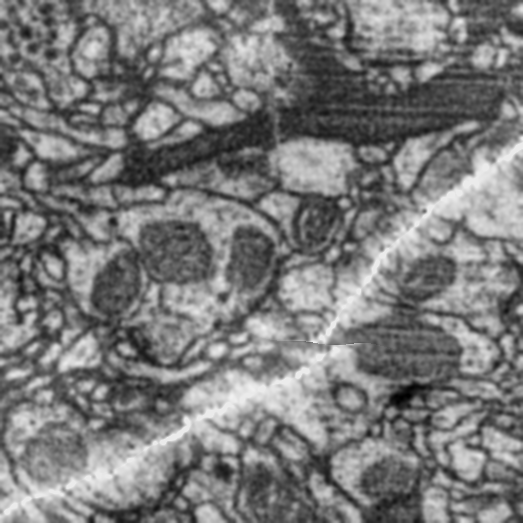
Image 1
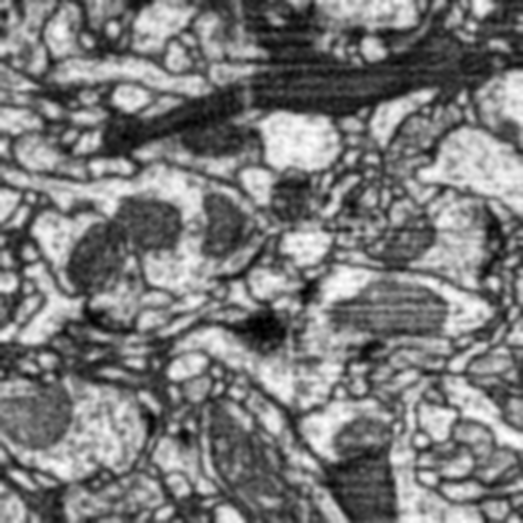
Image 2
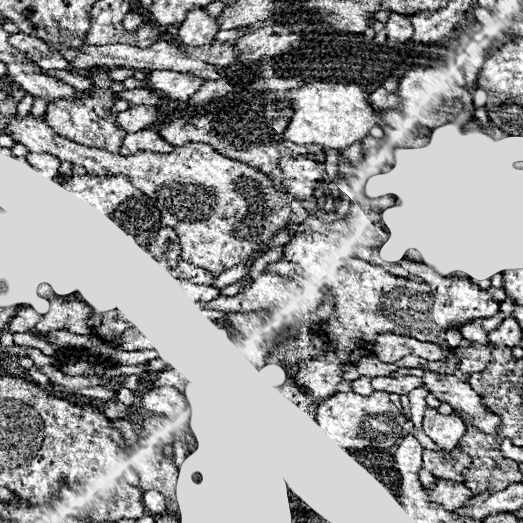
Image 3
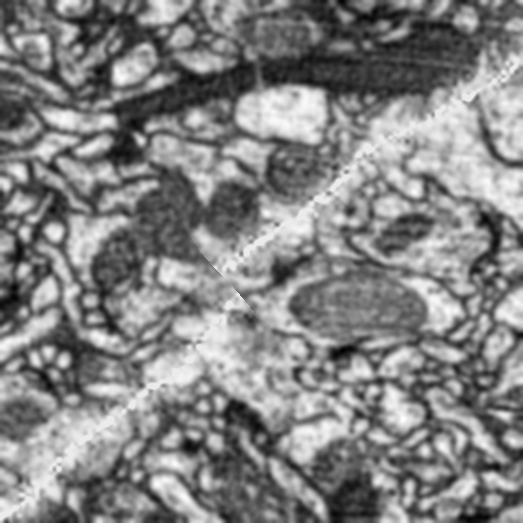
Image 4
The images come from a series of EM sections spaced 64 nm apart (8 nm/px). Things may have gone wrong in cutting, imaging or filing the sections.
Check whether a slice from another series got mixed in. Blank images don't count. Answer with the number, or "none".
none

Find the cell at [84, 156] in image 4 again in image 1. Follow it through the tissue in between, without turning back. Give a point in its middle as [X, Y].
[115, 162]

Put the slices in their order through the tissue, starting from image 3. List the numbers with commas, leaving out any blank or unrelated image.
3, 2, 1, 4

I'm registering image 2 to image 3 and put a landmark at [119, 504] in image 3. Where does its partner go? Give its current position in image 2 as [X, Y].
[142, 494]

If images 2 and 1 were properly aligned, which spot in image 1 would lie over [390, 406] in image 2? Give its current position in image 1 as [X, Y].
[425, 447]

